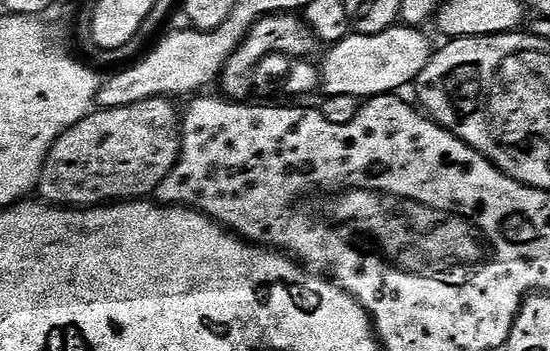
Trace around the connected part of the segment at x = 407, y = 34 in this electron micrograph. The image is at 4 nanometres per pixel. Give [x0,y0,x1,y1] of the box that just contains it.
[320,25,432,101]

